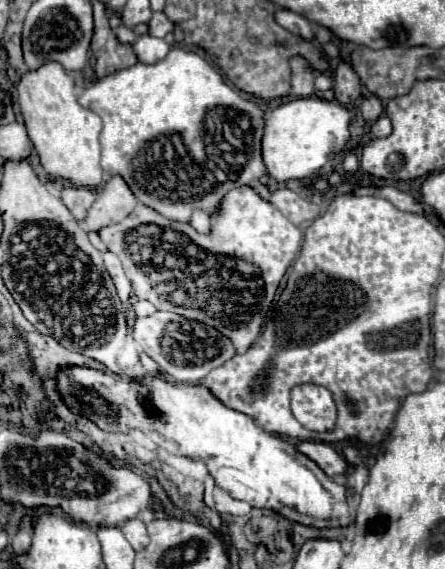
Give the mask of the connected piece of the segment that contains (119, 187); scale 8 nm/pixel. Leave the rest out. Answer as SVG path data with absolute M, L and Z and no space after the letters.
M115 175L105 183L97 199L93 201L91 209L87 211L85 227L87 231L97 233L107 225L115 225L123 221L135 209L135 205L137 205L137 199L133 197L131 189L119 175Z

